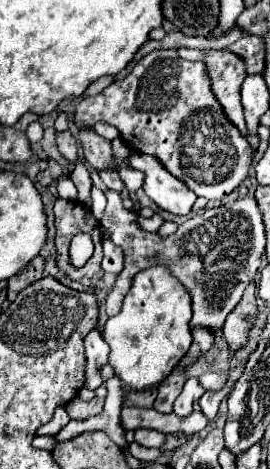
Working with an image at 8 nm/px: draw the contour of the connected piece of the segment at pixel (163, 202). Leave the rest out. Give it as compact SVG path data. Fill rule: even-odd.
M134 153L128 159L128 165L146 173L144 191L160 209L170 211L174 215L190 213L196 195L188 187L184 187L184 183L180 183L174 175L168 175L168 171L164 171L164 167L160 167L156 159L152 159L150 155Z

